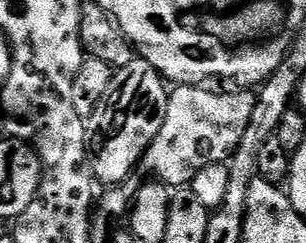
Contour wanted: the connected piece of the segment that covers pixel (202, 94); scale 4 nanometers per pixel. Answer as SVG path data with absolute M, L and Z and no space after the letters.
M177 84L169 90L169 99L167 100L167 112L163 120L163 128L159 128L159 136L155 136L155 140L145 150L145 156L141 159L139 166L143 171L146 170L149 176L152 176L156 181L170 187L170 188L185 188L192 183L193 178L199 172L203 172L203 168L207 168L211 164L219 164L220 162L228 163L229 159L233 157L235 148L239 144L239 140L243 140L243 132L247 132L247 123L251 121L251 108L253 107L254 95L249 92L237 92L241 94L216 94L213 90L205 90L209 88L202 88L197 84Z

